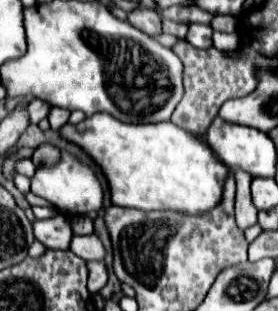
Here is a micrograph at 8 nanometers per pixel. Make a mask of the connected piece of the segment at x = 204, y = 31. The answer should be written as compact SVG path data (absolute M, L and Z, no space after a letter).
M192 23L190 31L186 35L186 41L198 49L212 47L212 27L204 25L204 23Z

